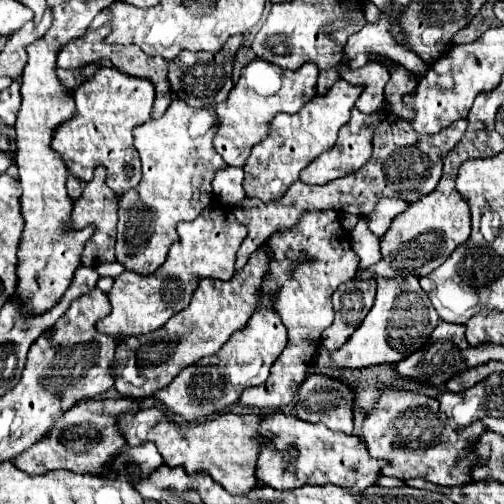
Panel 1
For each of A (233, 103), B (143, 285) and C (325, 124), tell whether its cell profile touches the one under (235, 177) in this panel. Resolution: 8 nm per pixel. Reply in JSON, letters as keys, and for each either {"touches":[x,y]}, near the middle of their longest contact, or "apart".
{"A":{"touches":[235,166]},"B":{"touches":[222,201]},"C":{"touches":[242,181]}}

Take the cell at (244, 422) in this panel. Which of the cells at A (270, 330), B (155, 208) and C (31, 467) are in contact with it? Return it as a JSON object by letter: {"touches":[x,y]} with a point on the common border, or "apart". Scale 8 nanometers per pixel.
{"A":{"touches":[205,418]},"B":"apart","C":{"touches":[117,423]}}

